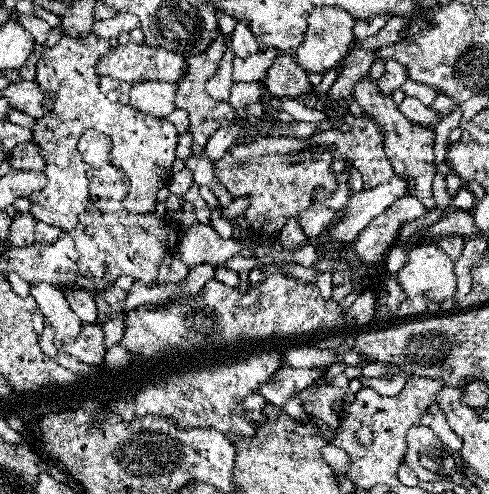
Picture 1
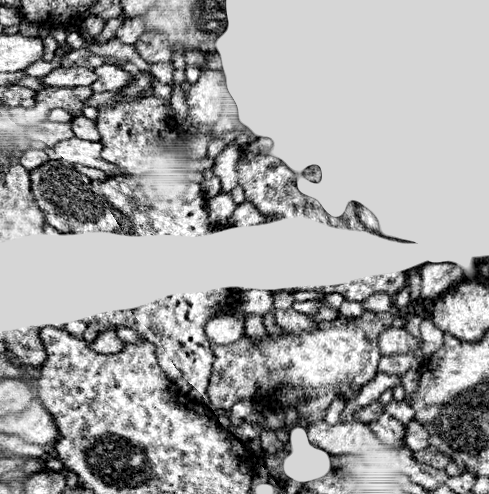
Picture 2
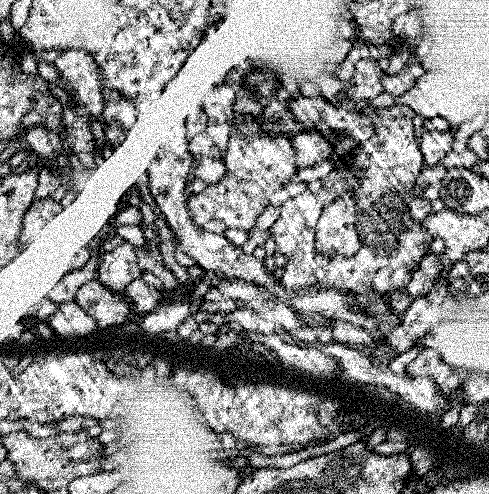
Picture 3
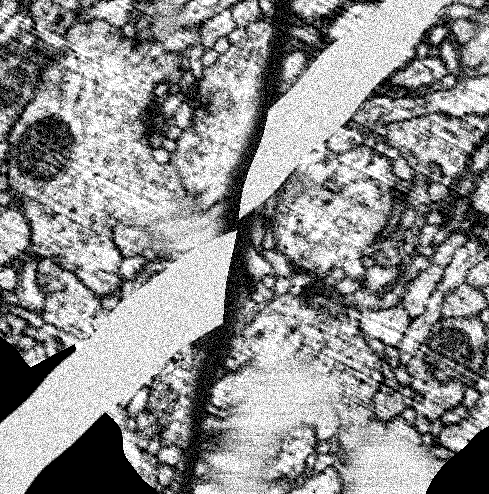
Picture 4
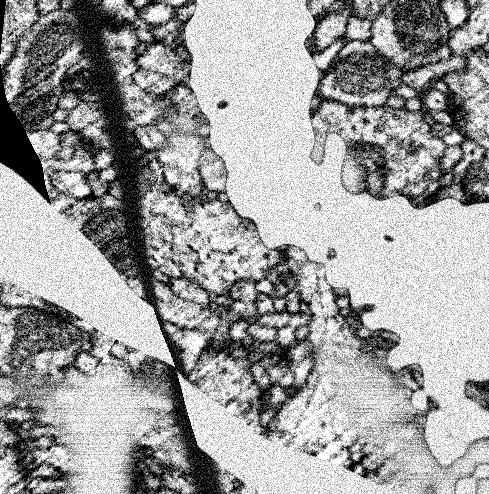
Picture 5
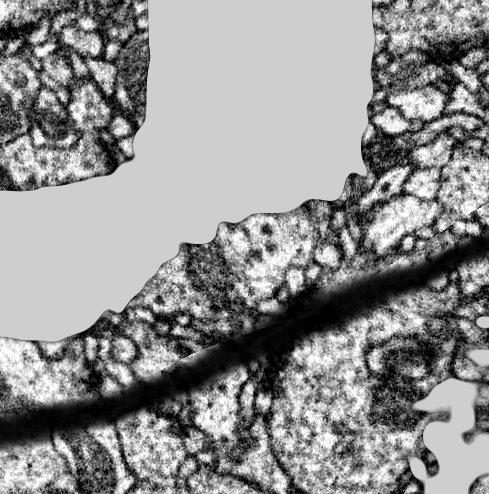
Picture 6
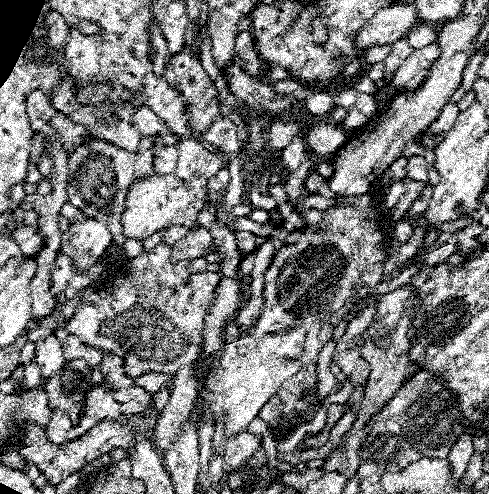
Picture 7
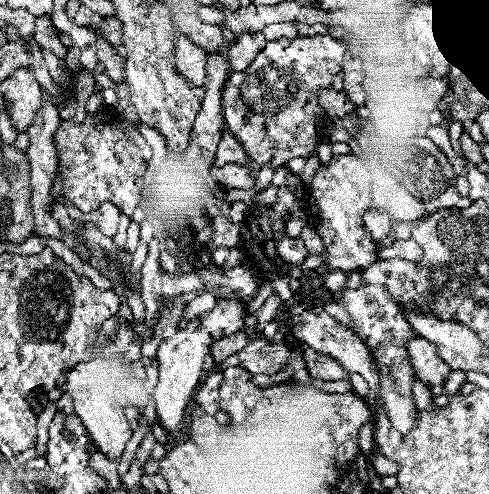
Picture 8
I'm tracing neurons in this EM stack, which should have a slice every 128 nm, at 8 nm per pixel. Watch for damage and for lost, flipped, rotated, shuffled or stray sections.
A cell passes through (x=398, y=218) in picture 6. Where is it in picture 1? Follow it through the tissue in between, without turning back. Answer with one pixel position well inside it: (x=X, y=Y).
(x=1, y=194)

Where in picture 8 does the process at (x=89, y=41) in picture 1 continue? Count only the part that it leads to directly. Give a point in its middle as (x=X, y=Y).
(x=273, y=108)

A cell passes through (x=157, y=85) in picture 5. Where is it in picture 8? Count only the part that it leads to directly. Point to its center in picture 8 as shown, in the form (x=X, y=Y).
(x=287, y=30)

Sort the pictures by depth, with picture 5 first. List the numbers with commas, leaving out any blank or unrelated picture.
5, 6, 2, 4, 1, 3, 7, 8

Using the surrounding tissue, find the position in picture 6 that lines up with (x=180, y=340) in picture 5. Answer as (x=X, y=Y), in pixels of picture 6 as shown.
(x=371, y=332)

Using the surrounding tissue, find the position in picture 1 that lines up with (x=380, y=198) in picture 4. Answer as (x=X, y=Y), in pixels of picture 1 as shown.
(x=307, y=154)

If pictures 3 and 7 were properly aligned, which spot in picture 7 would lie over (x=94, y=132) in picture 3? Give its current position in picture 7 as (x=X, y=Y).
(x=200, y=61)

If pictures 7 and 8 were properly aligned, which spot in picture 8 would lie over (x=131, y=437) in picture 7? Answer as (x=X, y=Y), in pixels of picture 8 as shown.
(x=216, y=26)

